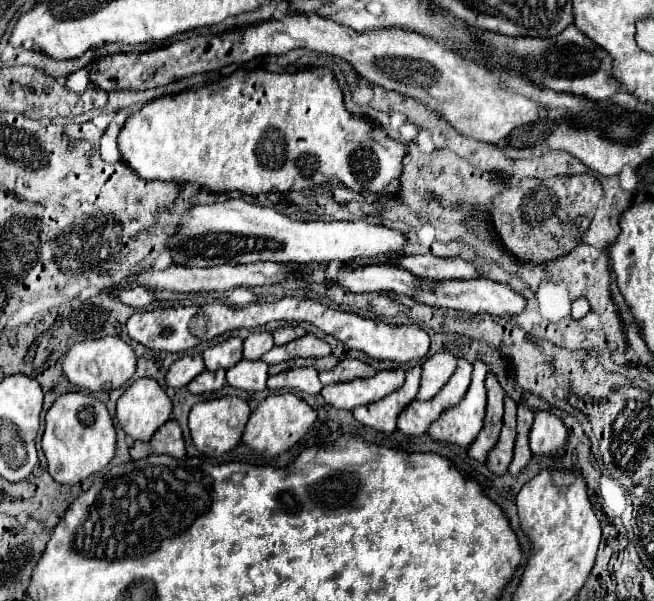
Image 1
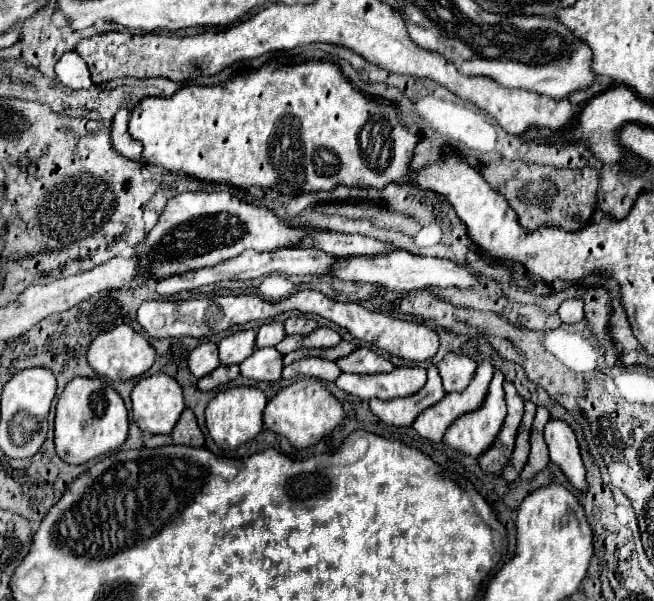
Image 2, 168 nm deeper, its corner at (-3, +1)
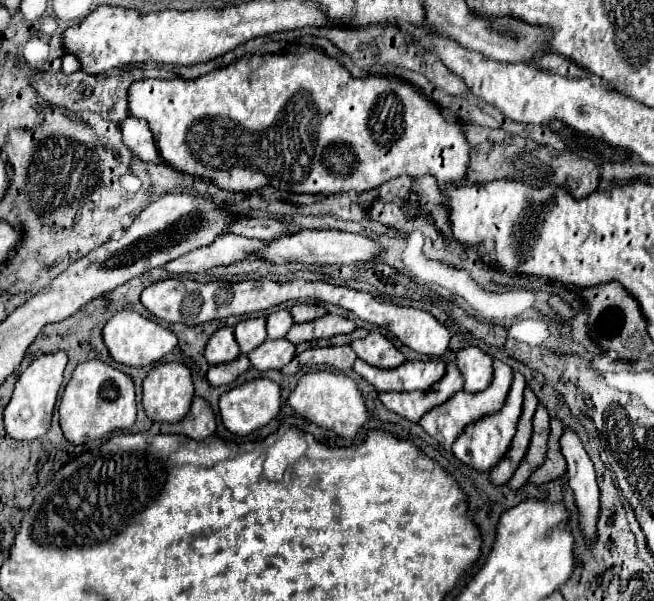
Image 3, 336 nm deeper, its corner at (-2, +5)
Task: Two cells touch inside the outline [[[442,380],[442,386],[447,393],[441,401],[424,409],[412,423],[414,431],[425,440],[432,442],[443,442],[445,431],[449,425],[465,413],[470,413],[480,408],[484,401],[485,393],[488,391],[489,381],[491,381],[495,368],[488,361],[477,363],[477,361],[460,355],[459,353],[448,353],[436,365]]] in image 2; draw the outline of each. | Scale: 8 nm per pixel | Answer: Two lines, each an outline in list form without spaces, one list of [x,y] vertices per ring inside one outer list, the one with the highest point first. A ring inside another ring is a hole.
[[[451,352],[444,356],[436,367],[442,380],[443,389],[448,394],[465,389],[468,382],[472,380],[477,361],[459,353]]]
[[[488,361],[477,363],[472,380],[460,392],[448,393],[428,409],[424,409],[412,423],[414,431],[425,440],[443,442],[449,425],[465,413],[480,408],[488,391],[495,368]]]

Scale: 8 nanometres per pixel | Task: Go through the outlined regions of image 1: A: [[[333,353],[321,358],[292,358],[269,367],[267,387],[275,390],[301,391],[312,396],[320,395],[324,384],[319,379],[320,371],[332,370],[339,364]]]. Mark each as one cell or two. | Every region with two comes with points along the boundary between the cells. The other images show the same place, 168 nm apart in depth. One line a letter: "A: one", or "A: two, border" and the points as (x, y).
A: two, border (319, 371), (312, 366), (299, 366), (270, 376)

